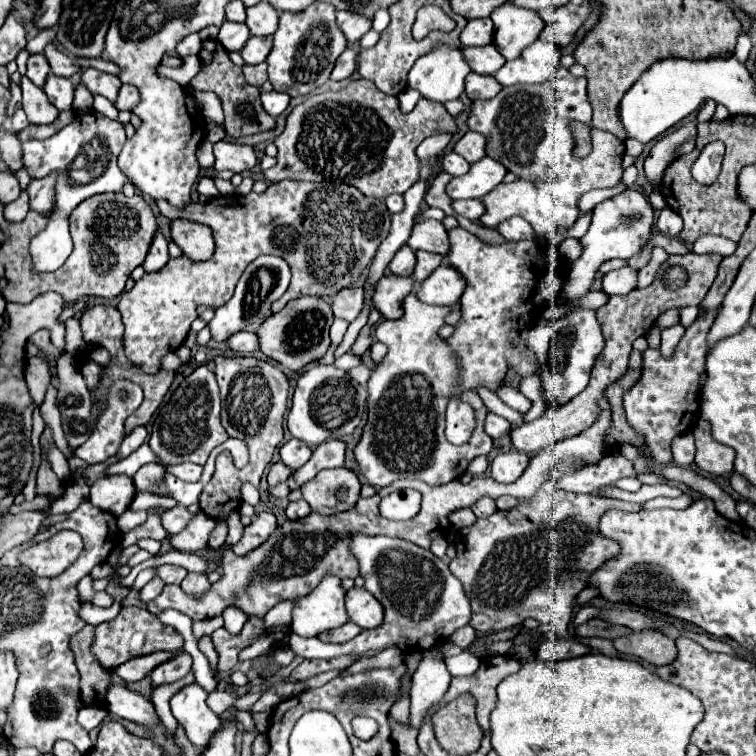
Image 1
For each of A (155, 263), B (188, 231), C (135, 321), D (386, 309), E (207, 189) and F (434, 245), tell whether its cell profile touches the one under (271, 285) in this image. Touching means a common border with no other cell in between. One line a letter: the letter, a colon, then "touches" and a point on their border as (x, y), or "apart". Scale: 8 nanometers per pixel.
A: apart
B: apart
C: touches (252, 261)
D: apart
E: apart
F: apart

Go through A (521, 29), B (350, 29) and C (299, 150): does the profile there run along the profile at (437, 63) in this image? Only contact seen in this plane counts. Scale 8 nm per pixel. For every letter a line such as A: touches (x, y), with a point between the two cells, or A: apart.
A: apart
B: apart
C: touches (432, 100)

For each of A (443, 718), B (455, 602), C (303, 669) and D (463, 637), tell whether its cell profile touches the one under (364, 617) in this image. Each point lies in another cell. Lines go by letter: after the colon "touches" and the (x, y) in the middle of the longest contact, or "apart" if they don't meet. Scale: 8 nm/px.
A: apart
B: touches (380, 605)
C: apart
D: apart

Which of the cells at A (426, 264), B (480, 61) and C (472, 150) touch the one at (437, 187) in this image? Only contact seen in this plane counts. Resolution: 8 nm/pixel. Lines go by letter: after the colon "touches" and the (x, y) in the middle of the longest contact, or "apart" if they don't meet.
A: apart
B: apart
C: apart

